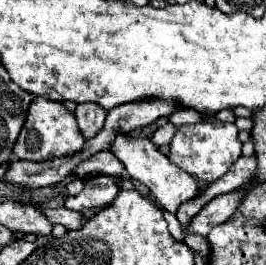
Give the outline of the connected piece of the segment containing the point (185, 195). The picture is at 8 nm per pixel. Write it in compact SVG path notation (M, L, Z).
M118 133L116 139L112 141L110 151L120 159L128 177L144 183L150 189L150 193L160 201L160 205L164 209L168 209L170 213L176 213L180 203L194 199L198 195L196 179L192 179L192 175L184 175L184 171L180 171L180 167L176 167L172 161L168 161L168 157L158 149L158 145L152 143L150 137L132 139L124 133Z

